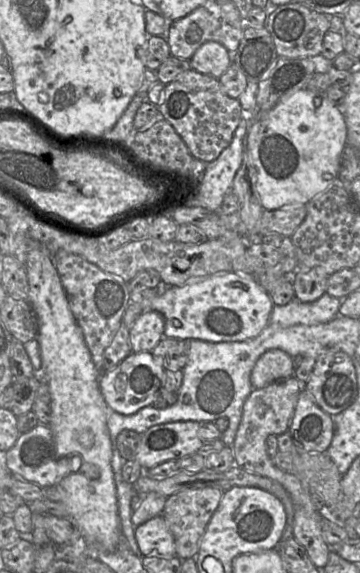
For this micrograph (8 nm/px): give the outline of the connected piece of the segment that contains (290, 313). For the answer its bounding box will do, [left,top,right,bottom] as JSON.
[270,294,340,328]

